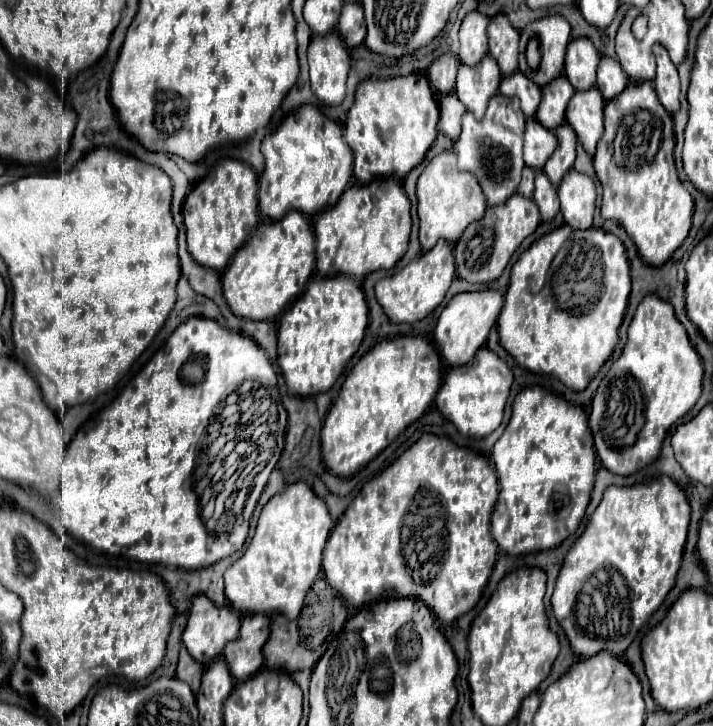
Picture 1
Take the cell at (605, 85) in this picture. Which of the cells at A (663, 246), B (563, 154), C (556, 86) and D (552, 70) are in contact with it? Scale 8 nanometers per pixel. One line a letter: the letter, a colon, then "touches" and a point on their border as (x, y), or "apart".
A: touches (619, 92)
B: apart
C: apart
D: apart

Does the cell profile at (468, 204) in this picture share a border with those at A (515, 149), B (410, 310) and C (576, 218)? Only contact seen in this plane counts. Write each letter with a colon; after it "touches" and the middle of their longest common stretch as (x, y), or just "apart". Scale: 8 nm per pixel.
A: touches (470, 173)
B: touches (437, 241)
C: apart

